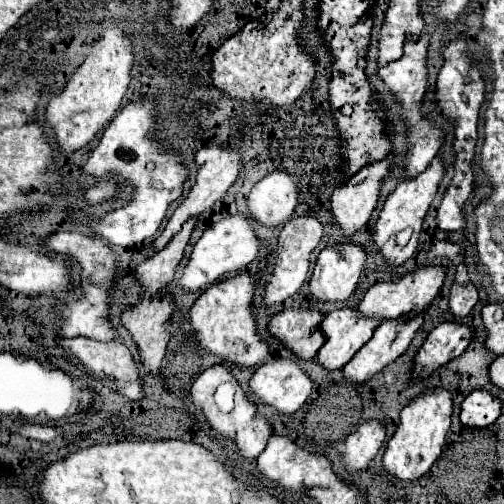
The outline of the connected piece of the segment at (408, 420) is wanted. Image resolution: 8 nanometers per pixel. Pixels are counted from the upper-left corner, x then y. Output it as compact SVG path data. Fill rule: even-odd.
M445 387L427 389L419 397L415 397L403 411L401 423L397 425L395 435L387 443L387 451L383 457L385 469L403 481L417 481L423 477L435 459L441 455L441 447L445 443L445 435L451 427L451 413L453 413L453 395Z

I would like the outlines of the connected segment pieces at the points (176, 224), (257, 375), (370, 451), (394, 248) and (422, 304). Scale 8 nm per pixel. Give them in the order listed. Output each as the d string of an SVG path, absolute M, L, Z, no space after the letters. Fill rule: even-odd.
M207 145L207 147L203 147L201 151L197 151L195 163L197 163L197 167L199 167L199 169L197 169L197 181L195 181L193 189L189 191L187 199L175 209L175 213L173 213L173 217L169 219L169 223L167 223L165 231L161 233L161 237L155 239L155 243L153 243L153 249L155 249L155 251L163 249L163 247L171 241L171 237L181 229L181 225L183 225L191 215L197 217L197 215L203 215L205 211L209 211L209 209L213 207L213 203L215 203L217 199L221 199L221 197L225 195L225 191L235 183L239 171L243 169L243 157L241 157L241 153L239 153L237 149L231 149L229 145L227 145L227 147L221 147L221 145Z
M295 355L265 361L257 367L249 385L263 403L285 415L295 413L313 391L313 381L303 367L303 359Z
M373 419L373 421L363 421L357 431L353 431L347 441L345 441L345 451L341 453L341 461L347 467L349 473L363 471L369 461L377 455L381 449L383 441L387 435L385 421Z
M437 155L437 157L427 165L427 169L425 169L423 173L419 173L415 179L407 179L407 181L399 183L397 189L387 197L385 209L381 211L381 217L379 217L379 221L375 223L375 229L373 229L373 231L375 231L375 233L373 233L373 245L377 247L377 251L383 253L383 257L385 257L387 261L391 261L391 263L395 263L395 265L401 265L401 263L405 263L405 261L415 253L415 249L417 249L417 239L419 239L419 233L421 233L421 225L423 225L423 221L425 221L425 215L427 215L427 211L429 211L429 207L431 207L431 201L433 201L433 197L435 197L435 193L437 193L437 189L439 189L439 183L441 183L443 175L445 175L445 165L443 165L443 159ZM407 227L413 229L413 235L411 235L411 239L407 241L407 245L401 247L401 245L397 243L397 233L405 231Z
M439 265L439 267L423 267L411 273L405 273L401 279L397 281L381 281L375 283L363 297L363 301L359 303L359 311L365 317L373 317L377 321L383 319L407 319L417 315L419 311L423 311L439 293L443 281L447 275L447 267Z

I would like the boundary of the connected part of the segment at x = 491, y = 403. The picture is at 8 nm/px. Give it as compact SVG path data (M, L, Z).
M473 389L461 409L461 423L469 427L487 427L501 415L501 399L487 389Z

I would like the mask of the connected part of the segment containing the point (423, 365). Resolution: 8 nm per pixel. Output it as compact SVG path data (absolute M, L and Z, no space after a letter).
M441 323L435 327L415 357L413 375L427 379L437 367L459 357L475 339L475 329L465 323Z

